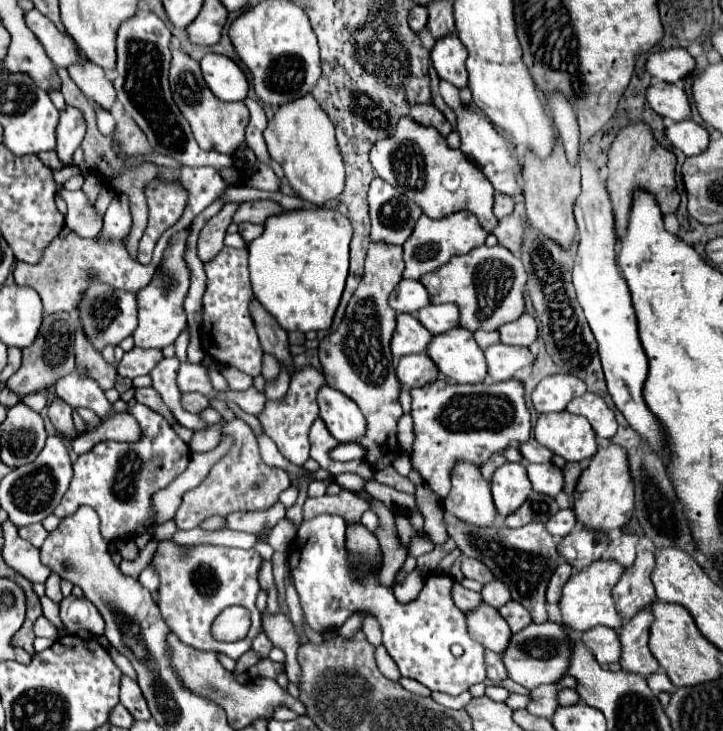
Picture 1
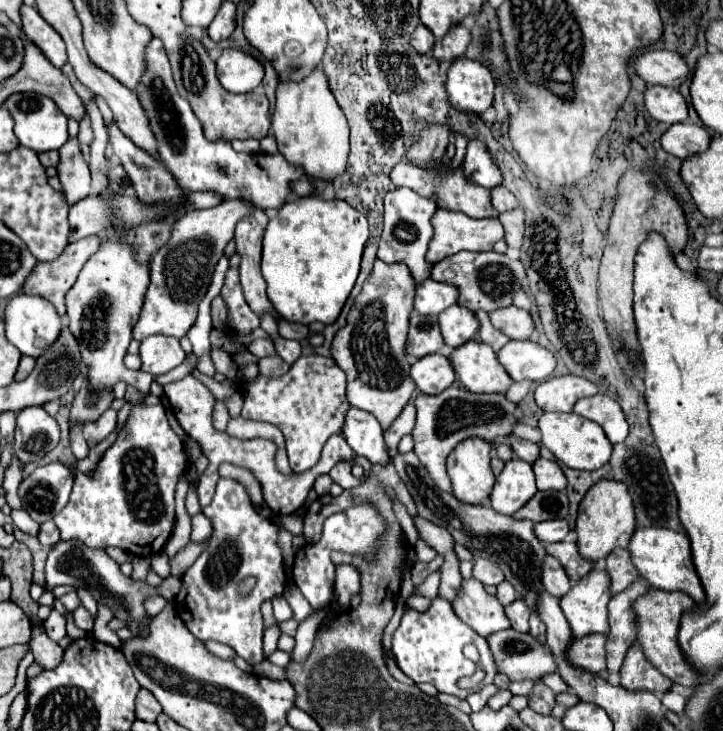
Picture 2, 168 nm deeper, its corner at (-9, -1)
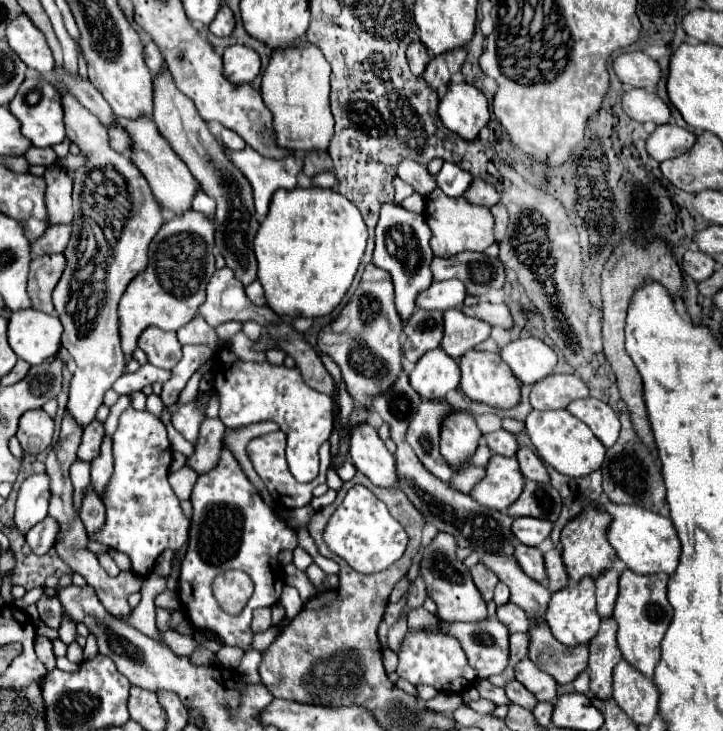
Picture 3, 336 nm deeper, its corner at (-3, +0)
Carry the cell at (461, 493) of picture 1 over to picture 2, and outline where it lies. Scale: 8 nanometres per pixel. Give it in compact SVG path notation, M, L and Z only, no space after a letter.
M468 439L448 455L448 477L452 481L454 497L458 501L468 505L488 503L488 493L492 493L492 487L496 481L490 467L490 451L492 447L488 447L488 443L484 443L482 439Z

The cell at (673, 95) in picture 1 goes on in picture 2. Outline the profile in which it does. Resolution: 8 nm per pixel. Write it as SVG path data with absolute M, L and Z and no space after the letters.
M652 85L644 93L644 103L656 121L684 123L688 119L688 103L678 89Z

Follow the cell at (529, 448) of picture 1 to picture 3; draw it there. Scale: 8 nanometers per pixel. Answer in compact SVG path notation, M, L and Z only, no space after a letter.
M496 430L490 434L484 434L488 448L492 450L492 454L500 454L500 456L514 456L518 450L518 442L514 438L514 434L506 432L506 430Z

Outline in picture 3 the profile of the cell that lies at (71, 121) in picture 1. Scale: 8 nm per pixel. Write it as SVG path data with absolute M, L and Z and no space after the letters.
M54 166L44 172L46 180L46 220L48 226L56 224L70 224L74 210L72 210L72 190L70 190L70 174L64 172L62 168Z

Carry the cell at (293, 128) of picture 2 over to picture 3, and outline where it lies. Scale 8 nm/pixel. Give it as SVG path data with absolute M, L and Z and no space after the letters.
M300 40L298 46L272 50L270 64L262 76L262 98L274 114L274 130L278 144L298 154L314 148L326 150L334 134L334 118L330 114L330 64L318 46Z

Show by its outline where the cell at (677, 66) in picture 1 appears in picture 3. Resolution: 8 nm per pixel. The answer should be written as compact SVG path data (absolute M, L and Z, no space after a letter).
M628 52L620 54L612 62L612 70L620 78L622 84L630 88L654 90L660 80L660 66L656 60L646 56L644 52Z

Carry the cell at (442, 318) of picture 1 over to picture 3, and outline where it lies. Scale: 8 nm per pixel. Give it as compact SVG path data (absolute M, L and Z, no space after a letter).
M458 308L444 312L444 338L440 348L454 360L460 360L468 350L488 340L492 326L484 320L462 314Z

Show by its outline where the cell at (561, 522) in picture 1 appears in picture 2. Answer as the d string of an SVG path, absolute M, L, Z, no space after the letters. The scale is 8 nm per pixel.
M556 519L556 521L536 523L534 531L536 531L536 537L540 537L542 543L556 543L556 541L562 541L568 535L570 527L568 527L566 519Z

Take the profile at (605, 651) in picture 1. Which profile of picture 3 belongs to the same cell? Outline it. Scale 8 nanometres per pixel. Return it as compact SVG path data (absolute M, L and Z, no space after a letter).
M544 620L532 622L528 644L528 658L546 674L550 674L556 684L572 682L588 666L588 646L566 648L550 632Z

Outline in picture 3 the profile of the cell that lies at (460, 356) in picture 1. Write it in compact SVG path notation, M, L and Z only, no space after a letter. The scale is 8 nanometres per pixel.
M470 350L460 360L460 370L462 370L460 388L468 398L472 398L476 402L482 402L482 404L488 404L492 408L500 408L500 410L514 408L520 402L520 382L498 354Z

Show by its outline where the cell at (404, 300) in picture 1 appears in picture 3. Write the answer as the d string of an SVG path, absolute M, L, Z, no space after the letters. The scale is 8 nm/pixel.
M446 280L446 282L432 282L428 290L424 290L418 296L418 308L424 310L450 310L464 302L466 288L458 280Z

